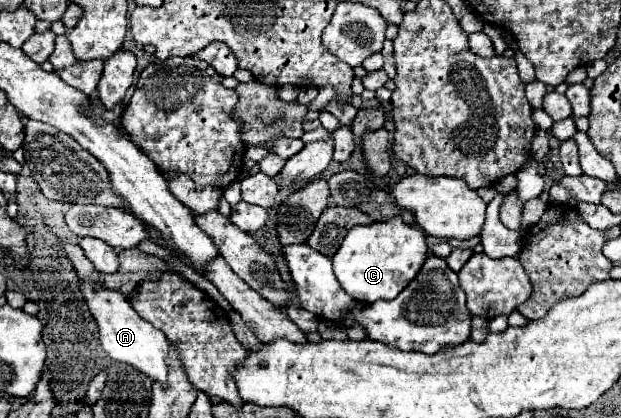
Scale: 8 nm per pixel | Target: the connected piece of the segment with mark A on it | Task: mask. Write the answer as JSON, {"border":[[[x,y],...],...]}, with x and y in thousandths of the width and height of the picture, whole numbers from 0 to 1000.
{"border":[[[130,667],[130,696],[137,706],[143,744],[150,749],[150,758],[159,778],[159,811],[163,811],[163,825],[172,840],[172,849],[192,868],[205,868],[205,873],[224,883],[243,911],[256,911],[259,921],[269,921],[272,878],[266,868],[266,854],[275,835],[275,821],[266,806],[266,797],[259,797],[256,787],[240,778],[233,763],[227,763],[198,701],[169,691],[163,682],[163,672],[150,691],[150,682],[143,672]]]}

